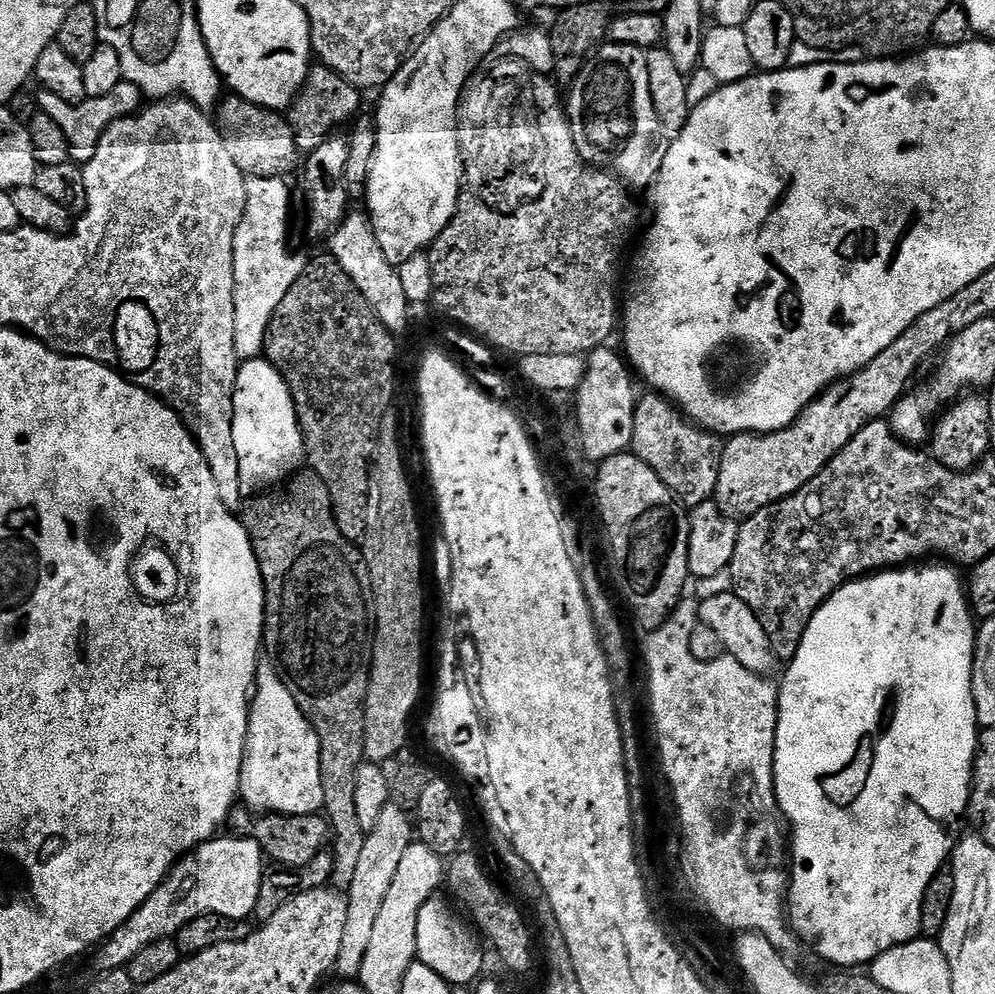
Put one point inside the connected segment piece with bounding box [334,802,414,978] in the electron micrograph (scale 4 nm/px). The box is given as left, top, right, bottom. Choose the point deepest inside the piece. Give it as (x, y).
(390, 837)

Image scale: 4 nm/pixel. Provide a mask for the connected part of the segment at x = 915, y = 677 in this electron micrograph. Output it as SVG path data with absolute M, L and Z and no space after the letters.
M904 566L899 570L881 570L875 574L869 574L859 580L853 580L850 584L843 584L832 597L826 601L820 609L810 618L806 634L798 646L798 654L787 665L784 672L784 681L778 684L778 715L776 718L776 749L774 750L774 786L776 787L776 800L783 819L790 825L790 883L787 889L786 915L792 925L792 931L801 941L804 940L824 960L836 964L837 969L852 970L855 964L871 965L886 950L894 946L909 944L921 935L920 923L922 922L922 898L926 894L926 886L938 874L938 870L949 863L950 857L958 843L960 832L960 816L968 811L968 795L972 793L972 768L976 765L976 745L978 743L978 725L976 723L976 707L974 706L974 694L972 693L972 667L974 666L974 654L976 653L977 621L968 603L965 585L948 568L914 568L918 566Z

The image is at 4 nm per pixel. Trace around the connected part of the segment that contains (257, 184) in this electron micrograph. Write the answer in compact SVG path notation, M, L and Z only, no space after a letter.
M251 177L246 186L246 210L234 238L234 350L240 362L257 359L263 353L274 310L306 267L306 260L295 256L288 245L288 207L292 200L284 184L278 177Z

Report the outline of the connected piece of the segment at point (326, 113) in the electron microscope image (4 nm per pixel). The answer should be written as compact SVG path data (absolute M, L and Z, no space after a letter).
M323 66L309 67L308 77L286 112L286 119L292 127L298 148L314 149L326 137L333 135L339 129L336 128L339 124L346 123L348 119L349 123L361 111L360 96L361 89L346 82L346 78L342 78L334 69Z

